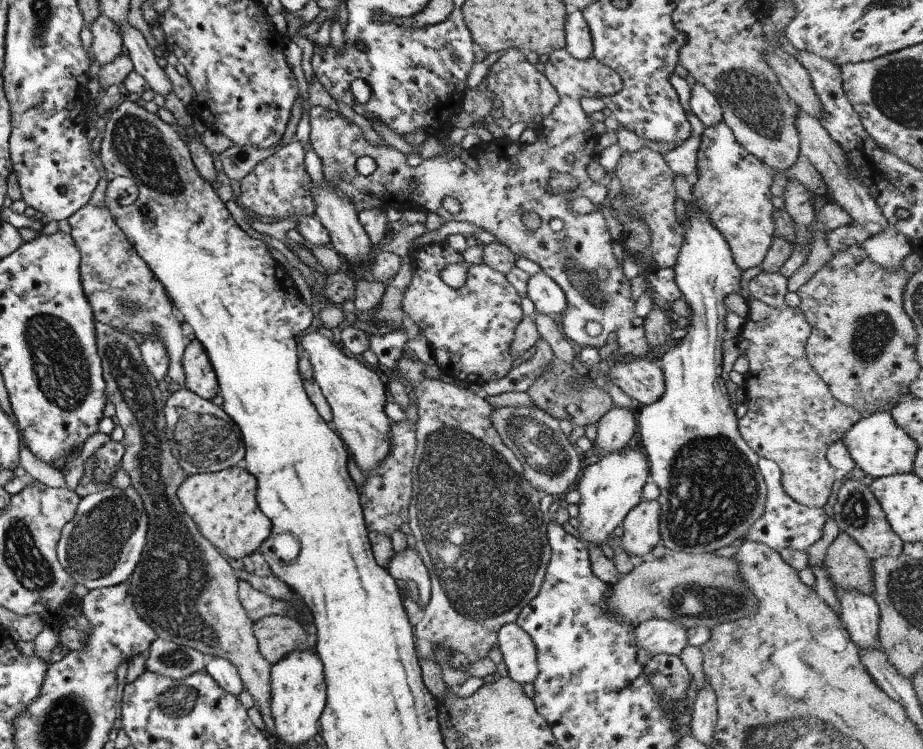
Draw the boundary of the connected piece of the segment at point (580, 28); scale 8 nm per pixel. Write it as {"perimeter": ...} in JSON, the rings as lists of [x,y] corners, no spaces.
{"perimeter":[[[569,10],[566,16],[565,50],[577,60],[593,56],[591,33],[580,10]]]}

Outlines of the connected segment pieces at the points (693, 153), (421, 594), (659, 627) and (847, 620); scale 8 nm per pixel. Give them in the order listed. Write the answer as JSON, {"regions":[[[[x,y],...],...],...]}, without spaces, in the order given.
{"regions":[[[[686,113],[686,119],[691,125],[690,137],[671,152],[664,153],[663,158],[674,175],[684,175],[693,183],[697,177],[697,155],[706,127],[693,113]]],[[[406,548],[401,554],[395,554],[386,570],[394,580],[402,579],[417,585],[415,599],[421,608],[427,605],[431,598],[431,581],[426,566],[416,552]]],[[[653,619],[642,622],[635,628],[636,648],[652,655],[665,653],[679,656],[687,646],[687,630],[670,620]]],[[[846,589],[839,601],[842,608],[839,618],[852,643],[864,651],[882,650],[879,640],[879,607],[874,596]]]]}

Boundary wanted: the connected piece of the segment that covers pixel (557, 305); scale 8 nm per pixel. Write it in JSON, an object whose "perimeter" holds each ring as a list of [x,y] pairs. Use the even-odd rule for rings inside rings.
{"perimeter":[[[546,274],[532,275],[527,283],[527,296],[534,303],[535,314],[546,316],[562,315],[568,302],[562,288]]]}

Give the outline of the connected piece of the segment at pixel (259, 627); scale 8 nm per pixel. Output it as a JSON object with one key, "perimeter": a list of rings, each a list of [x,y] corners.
{"perimeter":[[[271,615],[270,617],[262,618],[259,622],[254,623],[253,632],[257,639],[261,656],[264,656],[264,659],[271,666],[295,651],[312,650],[312,652],[316,652],[316,644],[314,644],[314,646],[309,644],[309,635],[296,619]]]}

